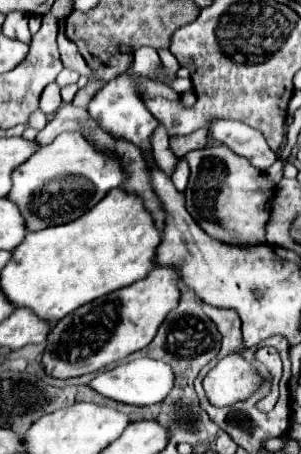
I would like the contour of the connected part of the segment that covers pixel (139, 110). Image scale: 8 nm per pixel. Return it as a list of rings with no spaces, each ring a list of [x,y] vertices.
[[[119,75],[115,77],[115,81],[109,81],[105,85],[105,89],[99,89],[93,99],[89,101],[89,107],[87,107],[89,115],[99,123],[101,129],[107,129],[107,133],[119,137],[119,139],[125,139],[125,141],[131,141],[133,145],[137,145],[147,157],[151,157],[153,153],[153,147],[151,147],[151,137],[155,133],[155,129],[159,127],[159,121],[147,111],[147,107],[143,105],[139,93],[137,93],[137,85],[131,77],[125,77],[125,75]]]

